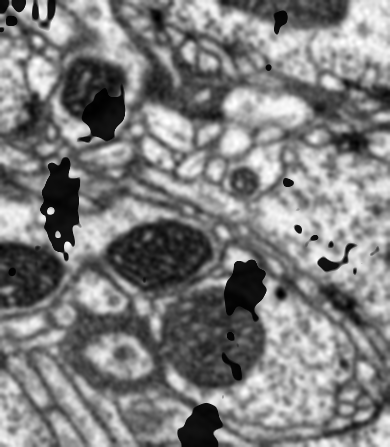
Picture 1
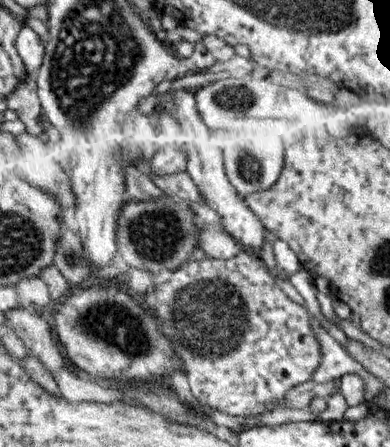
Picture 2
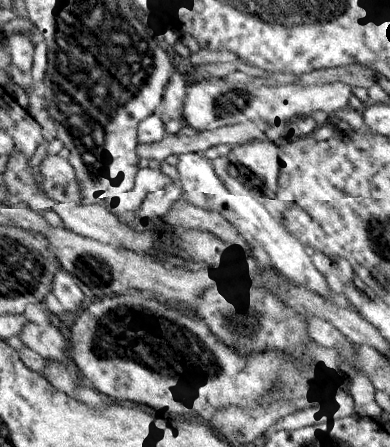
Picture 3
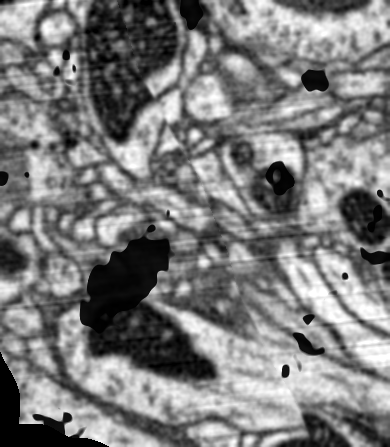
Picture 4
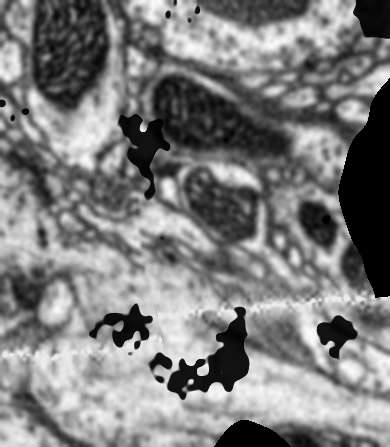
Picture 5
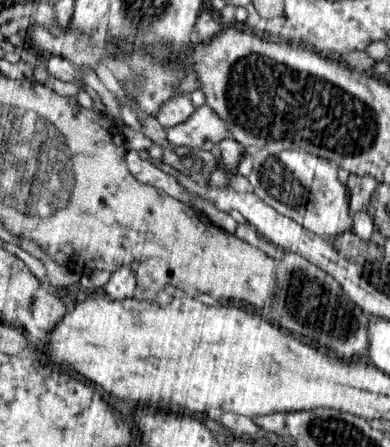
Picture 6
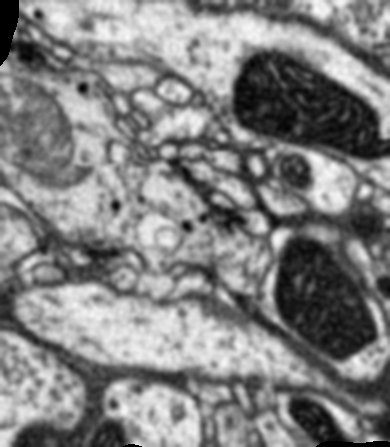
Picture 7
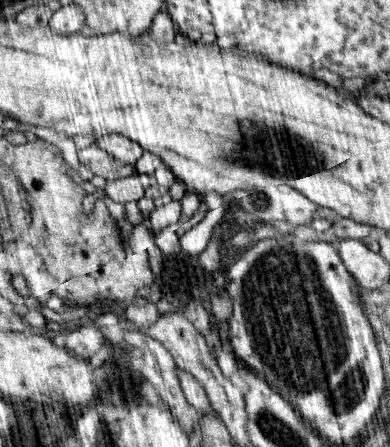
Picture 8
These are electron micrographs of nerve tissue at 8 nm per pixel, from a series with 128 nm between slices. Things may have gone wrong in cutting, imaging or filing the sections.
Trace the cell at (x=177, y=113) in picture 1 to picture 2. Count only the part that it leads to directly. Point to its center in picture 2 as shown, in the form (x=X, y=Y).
(x=205, y=166)

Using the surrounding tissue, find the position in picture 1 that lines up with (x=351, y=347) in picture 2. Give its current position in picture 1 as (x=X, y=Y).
(x=362, y=353)

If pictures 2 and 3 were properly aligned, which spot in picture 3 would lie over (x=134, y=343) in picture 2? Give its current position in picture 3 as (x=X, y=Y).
(x=161, y=356)

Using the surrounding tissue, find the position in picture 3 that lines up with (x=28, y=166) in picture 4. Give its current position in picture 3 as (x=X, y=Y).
(x=7, y=175)

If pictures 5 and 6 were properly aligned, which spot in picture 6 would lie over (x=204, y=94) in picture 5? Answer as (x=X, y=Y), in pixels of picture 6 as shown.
(x=273, y=76)

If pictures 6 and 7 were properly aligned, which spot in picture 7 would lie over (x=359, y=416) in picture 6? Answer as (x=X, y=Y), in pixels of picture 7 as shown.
(x=349, y=416)

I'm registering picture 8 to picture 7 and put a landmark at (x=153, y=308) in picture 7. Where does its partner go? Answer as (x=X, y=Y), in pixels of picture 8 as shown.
(x=126, y=353)

